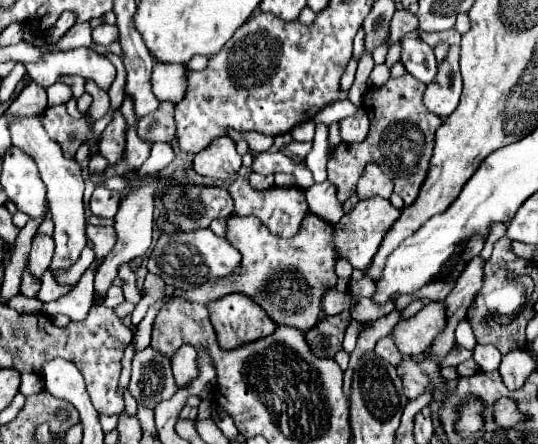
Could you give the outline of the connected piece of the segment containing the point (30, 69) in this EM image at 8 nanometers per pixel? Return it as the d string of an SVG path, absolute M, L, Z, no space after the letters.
M43 43L39 45L39 49L41 57L35 63L25 63L25 69L27 75L45 89L59 79L59 73L71 73L95 81L103 91L109 89L116 77L113 63L105 55L93 53L87 47L71 51L51 51L47 49L47 43Z

